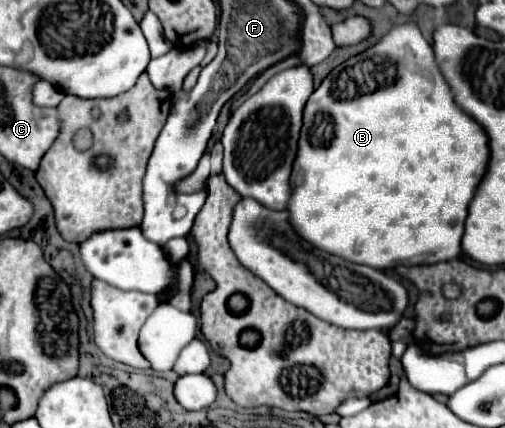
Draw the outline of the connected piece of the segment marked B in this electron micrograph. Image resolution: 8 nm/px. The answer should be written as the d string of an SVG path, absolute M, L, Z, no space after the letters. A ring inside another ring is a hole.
M405 22L395 26L387 36L383 36L375 46L367 48L365 52L345 60L337 68L333 68L319 88L313 90L309 96L305 110L303 110L303 130L299 136L297 156L293 160L291 172L291 198L287 204L289 224L297 234L313 244L315 248L345 258L347 262L367 264L379 270L393 270L399 264L435 264L439 260L451 260L461 256L461 236L463 236L463 222L467 218L467 206L475 194L477 184L485 174L485 166L489 160L489 146L487 136L473 118L469 118L453 100L453 94L447 82L441 78L441 72L433 58L433 48L423 38L419 26L415 22ZM295 178L303 178L301 184L295 184Z

